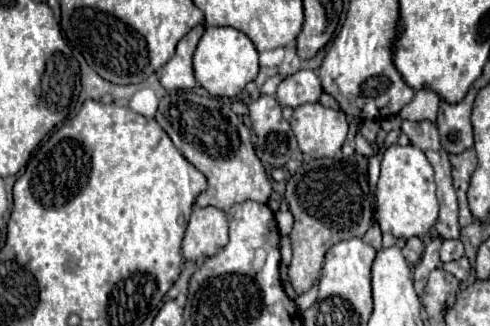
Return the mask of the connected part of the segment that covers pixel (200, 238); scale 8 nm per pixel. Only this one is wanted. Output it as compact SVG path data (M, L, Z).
M194 204L192 216L182 242L184 260L198 262L204 256L214 256L228 244L228 218L216 206L200 208Z

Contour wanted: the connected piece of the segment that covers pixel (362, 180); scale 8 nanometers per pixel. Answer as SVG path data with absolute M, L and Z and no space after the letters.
M352 154L348 158L320 158L302 164L294 176L286 180L286 202L294 216L292 262L288 266L288 280L298 294L308 292L318 276L326 254L326 244L336 244L346 238L362 238L370 228L368 202L368 158Z

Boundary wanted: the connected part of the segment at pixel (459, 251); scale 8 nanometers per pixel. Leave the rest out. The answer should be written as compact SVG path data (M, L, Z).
M444 240L440 246L440 262L452 262L464 256L464 246L460 240Z

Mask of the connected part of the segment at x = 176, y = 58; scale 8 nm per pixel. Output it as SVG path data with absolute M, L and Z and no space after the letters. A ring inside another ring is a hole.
M198 24L192 28L176 46L176 54L162 66L160 82L166 90L184 90L194 88L194 70L192 70L192 54L200 36L204 34L204 26Z

